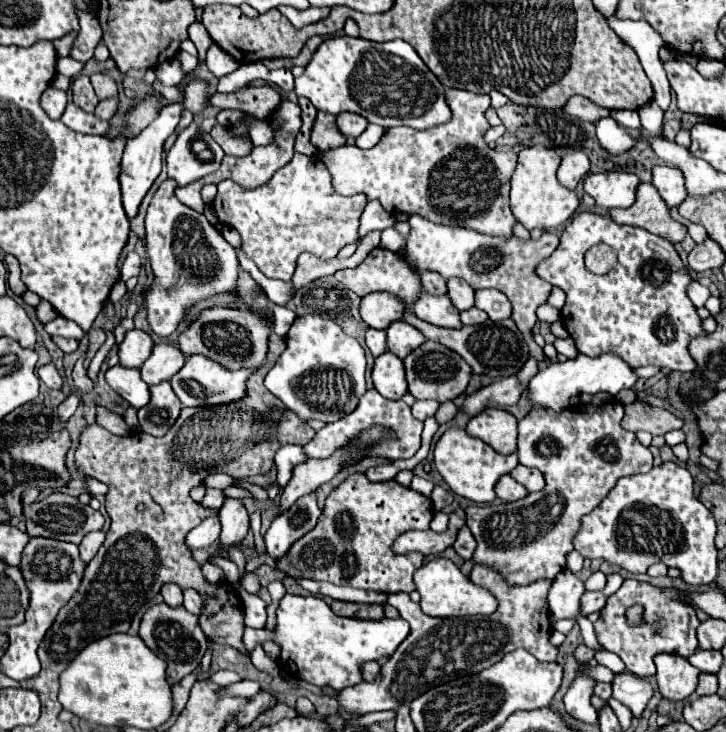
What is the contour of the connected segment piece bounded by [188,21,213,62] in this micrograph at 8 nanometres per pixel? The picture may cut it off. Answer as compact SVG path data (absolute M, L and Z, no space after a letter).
M195 21L188 28L188 36L198 50L199 61L204 62L206 59L206 52L213 42L210 35L201 22Z

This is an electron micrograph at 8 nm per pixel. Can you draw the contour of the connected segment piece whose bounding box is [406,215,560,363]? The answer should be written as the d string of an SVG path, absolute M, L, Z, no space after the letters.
M420 215L410 217L410 233L406 243L406 255L416 263L418 271L436 271L444 279L460 277L474 289L488 289L494 287L502 291L514 311L512 319L516 321L518 329L524 333L526 343L530 347L530 357L536 357L540 363L544 361L542 349L532 341L532 327L536 323L536 309L546 303L552 285L538 279L534 273L538 261L552 255L552 251L558 247L558 235L544 231L538 241L534 239L518 239L512 237L490 237L484 233L478 233L468 227L454 227L454 225L438 225L432 223Z

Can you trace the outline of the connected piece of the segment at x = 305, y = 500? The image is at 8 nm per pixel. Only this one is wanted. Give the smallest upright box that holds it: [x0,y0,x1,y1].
[264,493,322,559]

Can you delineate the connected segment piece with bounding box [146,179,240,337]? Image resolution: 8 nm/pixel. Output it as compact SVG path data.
M166 179L154 193L146 215L146 243L150 263L156 275L152 289L146 293L148 323L160 337L176 331L190 305L220 293L234 293L240 271L236 249L206 221L202 213L182 205L174 191L178 183Z

